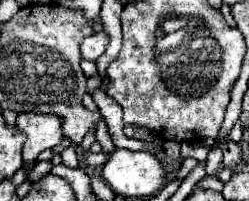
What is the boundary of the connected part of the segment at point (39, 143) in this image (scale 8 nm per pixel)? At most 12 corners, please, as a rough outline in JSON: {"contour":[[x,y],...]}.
{"contour":[[38,112],[18,114],[16,126],[28,136],[22,160],[62,142],[62,118]]}

